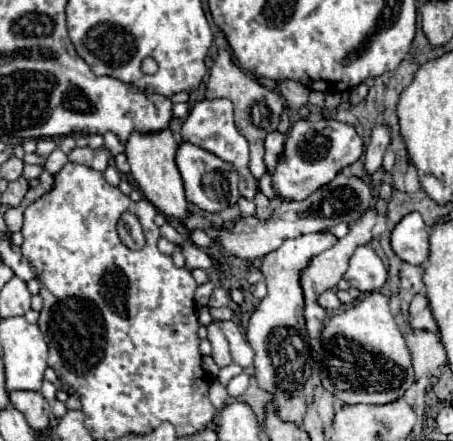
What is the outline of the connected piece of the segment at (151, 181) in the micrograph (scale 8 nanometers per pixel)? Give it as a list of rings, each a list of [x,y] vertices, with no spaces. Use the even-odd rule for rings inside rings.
[[[164,129],[160,133],[132,133],[126,143],[126,157],[132,167],[132,179],[138,183],[146,199],[164,215],[170,215],[184,223],[188,217],[188,201],[184,197],[182,175],[178,173],[178,165],[174,161],[176,149],[178,143],[174,141],[170,129]]]

